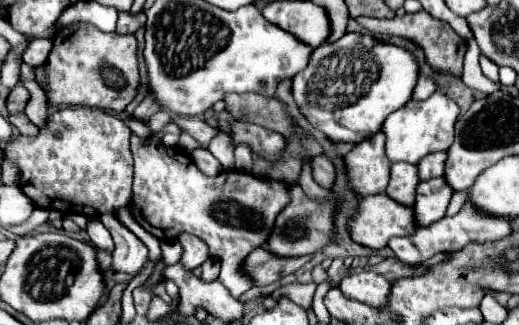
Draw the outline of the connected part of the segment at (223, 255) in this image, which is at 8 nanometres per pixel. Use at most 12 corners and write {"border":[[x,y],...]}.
{"border":[[133,134],[130,210],[156,238],[192,234],[232,298],[288,186],[202,174]]}

